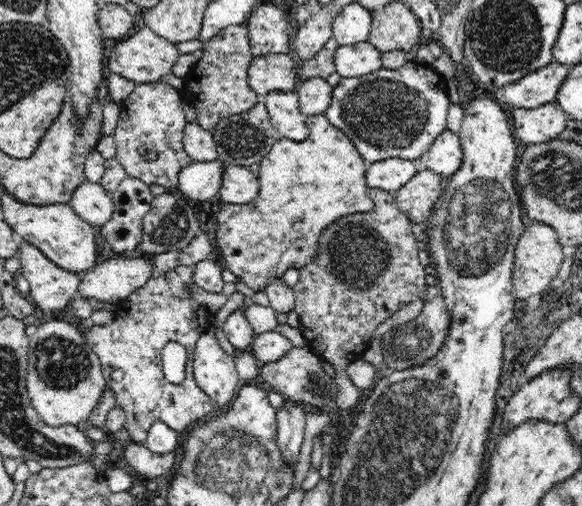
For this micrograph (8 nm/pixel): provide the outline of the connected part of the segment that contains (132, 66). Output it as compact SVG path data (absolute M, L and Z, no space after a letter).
M145 26L134 30L123 40L109 43L106 67L111 70L111 74L119 74L137 84L159 82L162 77L173 73L173 65L177 63L180 55L175 43L167 41Z

